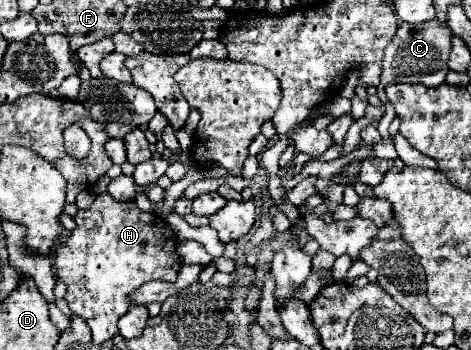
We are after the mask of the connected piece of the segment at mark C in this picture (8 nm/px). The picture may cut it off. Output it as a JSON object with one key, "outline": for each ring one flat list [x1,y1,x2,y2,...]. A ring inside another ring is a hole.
{"outline":[[437,18,423,22,423,24,407,24,403,22,385,48,383,66,381,66,381,84,383,90,389,84,425,84,425,86,439,86,445,80,449,70,449,54,451,54,451,28]]}

